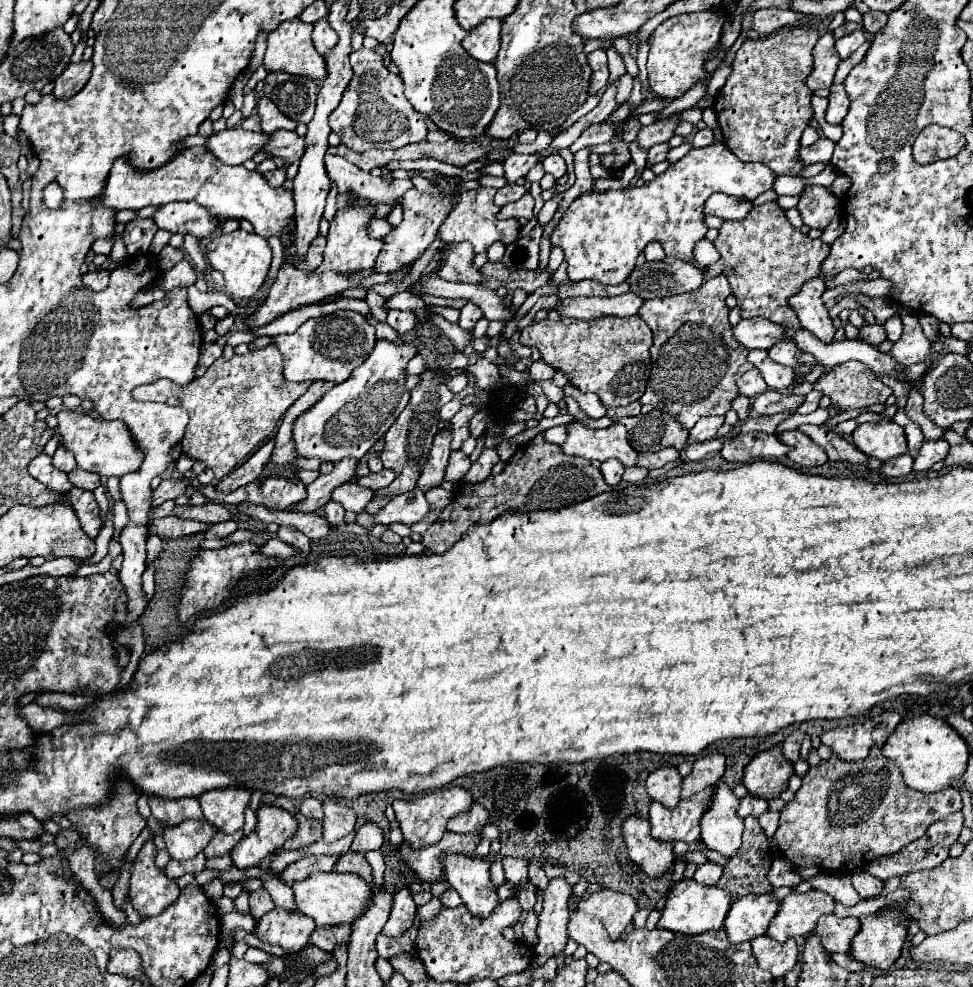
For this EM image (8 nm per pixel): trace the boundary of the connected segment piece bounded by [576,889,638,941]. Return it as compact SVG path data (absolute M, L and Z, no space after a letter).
M600 889L598 893L592 893L588 899L582 899L576 909L598 917L604 923L612 941L620 939L624 929L632 923L634 913L638 911L632 897L626 897L612 889Z

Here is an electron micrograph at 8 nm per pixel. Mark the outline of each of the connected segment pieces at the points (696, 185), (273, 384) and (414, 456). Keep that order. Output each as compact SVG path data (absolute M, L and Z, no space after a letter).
M724 143L702 149L692 147L666 173L642 187L604 193L588 191L576 197L552 229L550 243L564 251L572 281L592 279L602 285L620 285L634 271L642 249L654 239L664 247L666 255L692 261L696 243L706 235L702 207L712 193L724 191L728 195L756 199L772 187L774 179L776 175L770 167L740 161Z
M270 343L246 355L216 359L202 377L194 379L186 387L160 379L156 383L136 387L132 391L132 397L146 401L148 389L166 389L166 393L180 397L180 407L184 407L190 415L186 433L180 441L182 453L194 461L202 461L208 469L214 471L216 479L220 481L238 465L242 465L252 455L252 451L276 429L286 409L308 389L308 385L310 381L290 383L284 379L282 355L278 353L278 347Z
M418 321L414 345L418 349L418 355L422 355L422 359L426 361L428 369L424 373L420 373L418 385L410 391L408 405L398 415L398 421L394 421L394 425L384 435L386 445L380 453L380 459L382 459L386 469L396 471L396 479L392 485L388 485L386 489L382 489L374 495L374 499L366 507L368 513L376 513L376 509L386 505L386 501L394 499L396 495L400 495L404 491L412 491L416 487L416 481L418 481L422 467L426 463L426 457L428 457L428 449L430 449L432 439L438 431L440 407L454 399L454 393L450 389L446 389L446 373L444 373L444 357L442 357L442 345L444 345L442 329L438 325L434 325L432 321Z

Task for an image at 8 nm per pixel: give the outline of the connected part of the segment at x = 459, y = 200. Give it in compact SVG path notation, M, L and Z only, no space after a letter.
M478 187L472 191L458 191L454 195L454 205L450 209L450 213L446 215L444 223L438 229L438 235L442 239L442 243L456 243L456 241L468 241L474 247L474 253L486 253L486 249L494 243L494 241L502 241L502 243L512 243L518 239L518 221L516 219L508 219L508 221L498 221L496 213L498 207L494 205L494 193L496 189L488 189L488 187Z

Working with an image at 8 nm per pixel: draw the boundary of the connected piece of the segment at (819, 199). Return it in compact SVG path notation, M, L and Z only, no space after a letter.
M806 185L800 193L796 209L800 211L800 217L806 227L824 229L832 219L838 217L840 199L828 187Z

